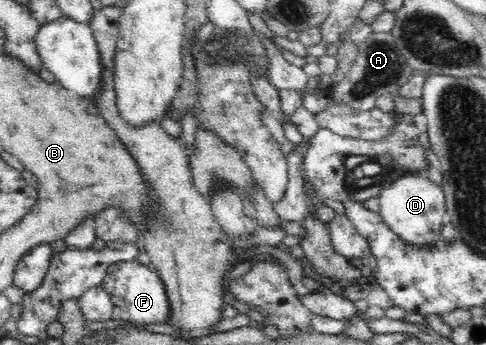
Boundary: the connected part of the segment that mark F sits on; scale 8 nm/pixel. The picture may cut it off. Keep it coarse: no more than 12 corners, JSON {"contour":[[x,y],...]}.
{"contour":[[115,262],[100,282],[112,319],[163,324],[171,307],[155,269]]}

